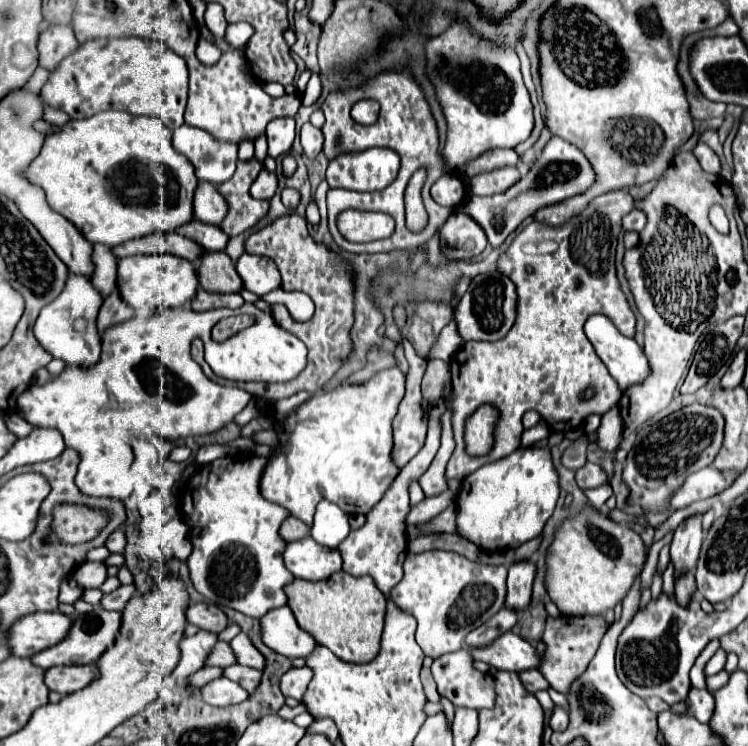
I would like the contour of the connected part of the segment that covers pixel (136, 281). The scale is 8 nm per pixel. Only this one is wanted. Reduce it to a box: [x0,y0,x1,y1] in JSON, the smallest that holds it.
[117,254,199,310]

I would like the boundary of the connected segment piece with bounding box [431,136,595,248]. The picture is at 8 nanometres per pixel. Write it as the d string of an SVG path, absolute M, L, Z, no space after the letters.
M553 136L541 150L541 154L535 160L535 164L531 166L531 170L525 176L521 176L521 180L517 180L517 184L513 184L511 188L507 188L501 194L475 196L469 188L469 182L465 182L465 176L459 172L441 176L435 182L435 186L431 188L431 194L439 206L447 206L451 210L455 206L455 210L461 210L467 216L471 216L473 220L477 220L477 224L481 224L489 244L493 244L493 248L497 248L525 218L533 216L539 208L557 204L571 196L577 196L577 194L585 192L589 188L589 184L593 184L593 182L595 182L595 174L587 162L587 158L583 156L583 152L579 148L575 148L573 144L567 144L565 140Z

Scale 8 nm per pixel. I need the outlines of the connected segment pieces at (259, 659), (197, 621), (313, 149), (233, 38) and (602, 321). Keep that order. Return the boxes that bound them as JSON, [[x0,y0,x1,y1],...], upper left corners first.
[[229,632,265,670],[185,604,229,634],[301,124,323,158],[227,22,253,48],[585,314,649,390]]

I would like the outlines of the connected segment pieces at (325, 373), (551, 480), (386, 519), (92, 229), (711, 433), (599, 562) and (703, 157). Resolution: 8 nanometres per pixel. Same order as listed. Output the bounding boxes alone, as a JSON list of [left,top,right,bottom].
[[225,212,355,406],[457,448,559,552],[339,400,445,596],[23,110,197,246],[623,404,723,510],[545,506,647,616],[693,142,721,174]]

